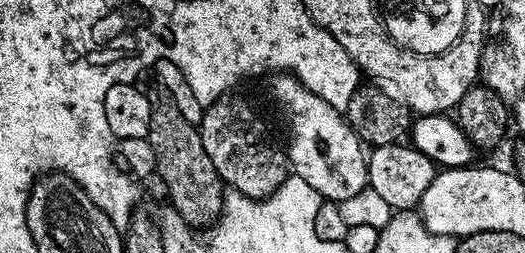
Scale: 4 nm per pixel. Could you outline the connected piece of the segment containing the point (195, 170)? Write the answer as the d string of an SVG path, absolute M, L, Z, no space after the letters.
M164 89L158 90L158 95L155 94L150 98L151 105L151 125L149 126L148 141L151 149L155 149L155 161L157 169L155 172L156 178L161 178L163 186L169 190L169 199L172 210L178 211L186 224L198 225L197 223L212 224L223 213L225 205L225 196L223 194L223 184L219 173L215 169L215 165L211 165L211 157L207 157L207 149L203 149L203 141L199 127L195 124L189 124L183 113L179 109L179 105L172 99Z

